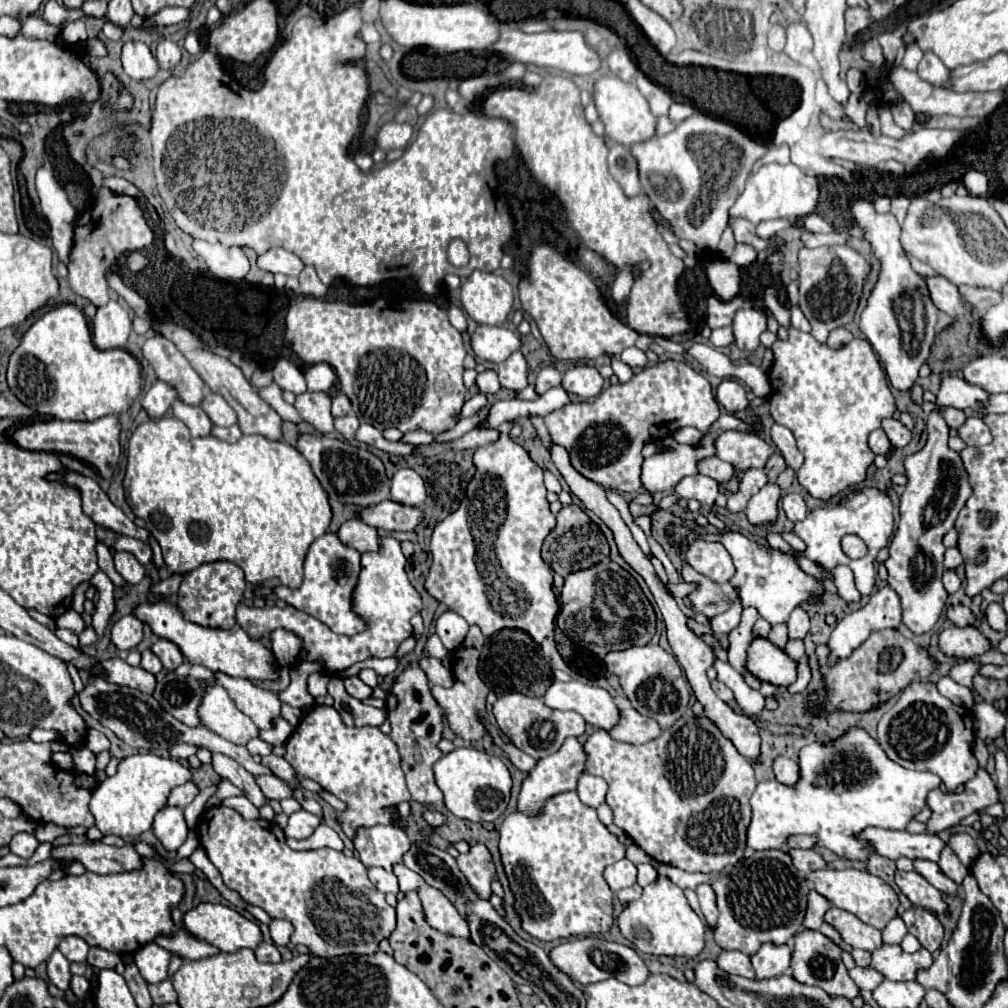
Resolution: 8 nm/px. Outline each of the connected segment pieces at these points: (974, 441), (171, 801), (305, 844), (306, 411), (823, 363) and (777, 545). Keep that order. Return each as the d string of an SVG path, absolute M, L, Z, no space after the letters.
M968 417L966 423L958 429L958 435L966 441L966 445L988 445L992 441L992 433L982 421L982 417Z
M188 781L188 783L184 783L184 785L174 787L174 789L170 791L166 803L168 803L168 805L176 805L176 807L186 807L188 803L194 801L196 795L198 795L198 787L196 787L192 781Z
M320 823L318 829L309 838L303 840L286 838L286 843L296 851L314 850L320 849L320 847L330 847L330 849L336 849L336 851L344 849L344 843L338 837L338 833L332 827L328 827L326 823Z
M302 393L296 397L294 407L298 409L300 417L310 423L320 433L334 431L334 419L330 415L330 397L326 393Z
M790 327L788 339L776 339L770 349L774 353L774 361L768 371L768 379L772 385L770 415L778 425L784 425L794 433L798 449L806 457L804 465L796 471L800 485L812 497L828 501L850 485L866 479L868 465L872 465L874 461L874 453L868 449L866 439L874 429L880 427L880 421L884 417L892 417L896 411L886 375L876 359L872 345L868 345L866 339L852 339L840 349L830 349L826 343L816 341L810 333Z
M768 533L766 535L766 541L768 541L768 545L770 547L774 547L774 549L780 549L780 551L784 551L784 553L792 553L792 547L782 539L782 535L778 535L778 533Z

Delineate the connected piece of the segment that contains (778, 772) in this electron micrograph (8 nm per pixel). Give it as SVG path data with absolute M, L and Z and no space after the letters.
M776 757L772 769L774 769L776 781L784 785L794 785L798 781L798 763L788 757Z

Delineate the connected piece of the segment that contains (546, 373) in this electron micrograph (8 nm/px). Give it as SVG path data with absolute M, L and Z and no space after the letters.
M542 367L542 371L538 373L538 379L536 379L536 391L538 393L546 393L548 389L552 387L558 387L562 381L562 373L556 369L556 367Z

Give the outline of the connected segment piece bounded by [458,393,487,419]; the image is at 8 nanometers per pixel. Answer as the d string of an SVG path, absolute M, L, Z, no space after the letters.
M477 393L464 403L458 418L462 419L465 417L469 417L477 413L480 409L482 409L486 405L487 405L486 396L482 393Z

